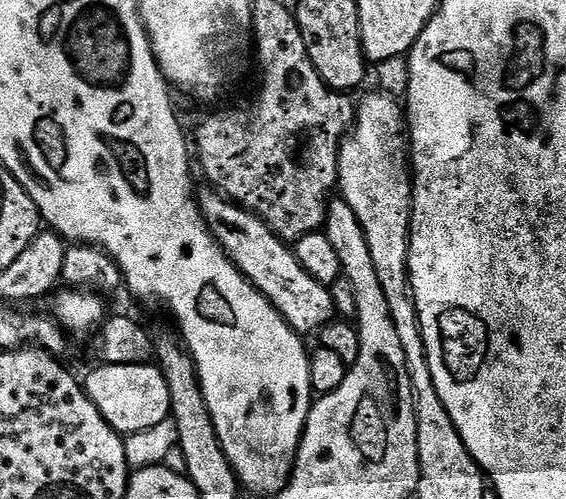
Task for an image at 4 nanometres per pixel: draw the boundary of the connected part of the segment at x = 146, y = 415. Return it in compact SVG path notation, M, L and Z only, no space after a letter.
M156 363L131 366L101 364L89 377L84 377L83 387L101 417L122 434L151 430L151 426L159 426L159 422L170 419L171 394Z

